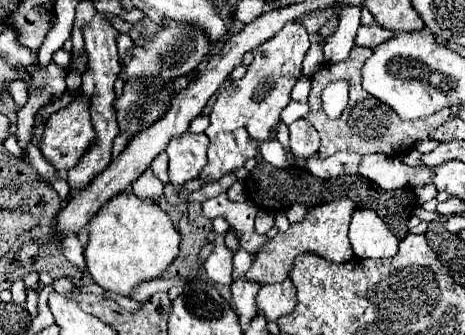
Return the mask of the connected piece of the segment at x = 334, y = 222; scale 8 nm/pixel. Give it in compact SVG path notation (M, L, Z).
M340 196L336 200L332 200L332 204L316 204L312 208L308 208L306 216L302 222L290 224L288 232L278 232L274 238L270 238L266 242L266 246L254 256L254 264L248 270L248 280L258 282L258 284L272 284L272 282L282 282L288 278L294 258L304 254L304 252L312 252L318 254L330 262L336 264L344 264L348 260L352 260L354 252L350 248L348 242L348 226L352 220L352 214L356 210L356 202L348 196Z

